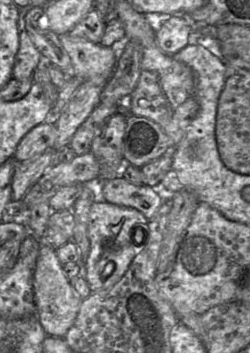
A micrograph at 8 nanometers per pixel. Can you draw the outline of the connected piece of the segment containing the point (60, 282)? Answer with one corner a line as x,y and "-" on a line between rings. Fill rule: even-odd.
40,245
33,271
33,295
39,321
49,336
64,337
73,325
82,299
70,285
55,250

